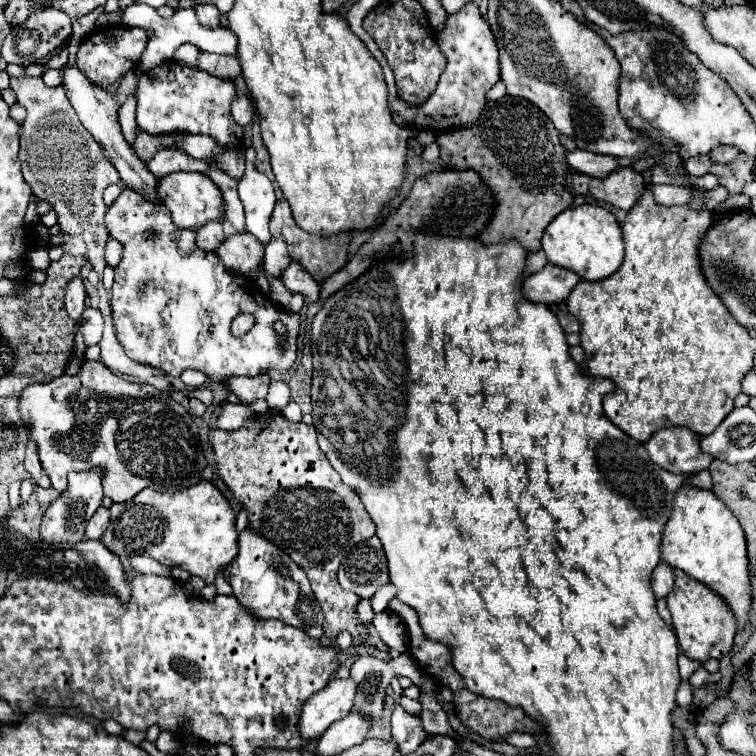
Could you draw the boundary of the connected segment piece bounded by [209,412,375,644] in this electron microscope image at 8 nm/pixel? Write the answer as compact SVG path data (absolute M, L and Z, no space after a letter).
M265 412L265 414L255 414L241 428L233 432L209 430L209 442L215 454L217 472L221 480L227 484L227 488L233 492L239 504L247 510L249 528L255 534L261 534L263 538L273 542L275 546L283 548L283 552L289 554L291 560L297 562L307 572L311 588L315 590L315 596L325 614L325 622L323 622L325 638L329 642L335 642L339 632L347 630L353 636L355 644L365 644L369 630L359 620L357 614L359 596L339 586L337 568L347 548L355 546L357 542L369 540L375 534L375 524L365 512L365 506L359 500L359 496L341 482L339 474L327 462L327 456L317 444L315 428L303 422L291 422L277 412Z

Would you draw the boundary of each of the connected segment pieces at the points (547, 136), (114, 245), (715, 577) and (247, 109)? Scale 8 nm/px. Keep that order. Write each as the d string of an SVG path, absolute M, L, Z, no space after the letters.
M503 96L495 102L489 102L485 110L481 112L479 120L471 128L461 128L453 130L447 134L437 136L437 144L441 150L441 166L451 170L475 170L483 184L493 192L495 198L495 208L491 222L481 230L479 240L481 242L505 242L509 238L517 238L527 252L539 250L541 248L541 236L547 224L563 210L571 208L575 194L567 186L567 174L571 172L565 160L565 146L559 140L559 130L555 130L553 122L543 114L533 102L525 98L515 98L515 96Z
M109 240L107 250L105 250L105 258L107 258L109 266L117 266L121 262L121 258L123 258L123 244L119 244L115 240Z
M683 484L675 492L673 510L663 530L661 560L671 568L685 570L717 594L721 594L731 606L731 612L737 618L737 626L747 626L751 588L745 534L735 514L731 514L731 510L727 510L727 506L723 506L723 502L715 498L715 494L689 484Z
M237 94L237 98L233 100L233 106L231 106L231 114L237 122L249 122L251 116L253 116L253 106L251 106L251 100L247 96L241 96Z

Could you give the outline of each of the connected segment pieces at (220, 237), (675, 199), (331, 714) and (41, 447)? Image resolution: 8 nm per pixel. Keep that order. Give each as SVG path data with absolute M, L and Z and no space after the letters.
M207 222L201 228L197 228L197 244L203 250L217 250L217 246L225 240L225 232L221 228L221 222Z
M653 184L651 192L655 196L655 202L659 204L685 204L689 200L689 192L679 186L669 186L669 184Z
M351 678L331 680L323 690L315 692L301 710L299 732L303 740L313 742L339 718L347 716L353 708L355 682Z
M99 360L83 362L75 376L63 374L49 384L29 384L19 396L19 416L29 440L37 446L41 466L47 472L51 486L59 492L67 488L67 474L71 470L99 466L105 470L105 496L113 502L127 502L147 486L159 492L177 492L193 486L201 480L201 472L207 466L199 444L199 428L179 402L149 384L117 378Z

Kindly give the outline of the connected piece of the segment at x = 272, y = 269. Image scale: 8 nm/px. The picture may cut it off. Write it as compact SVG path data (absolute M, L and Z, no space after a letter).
M281 236L271 238L271 242L265 246L263 264L265 264L265 272L269 276L273 276L273 278L281 278L283 270L291 264L291 256L287 252L287 244L283 242Z

